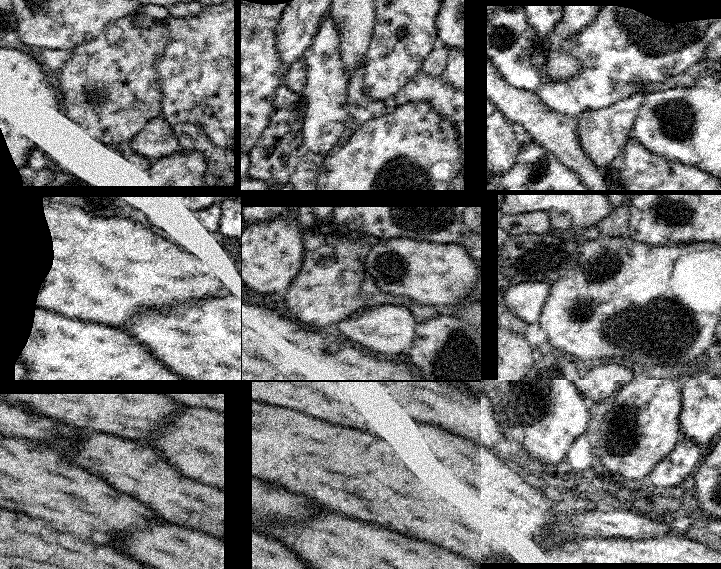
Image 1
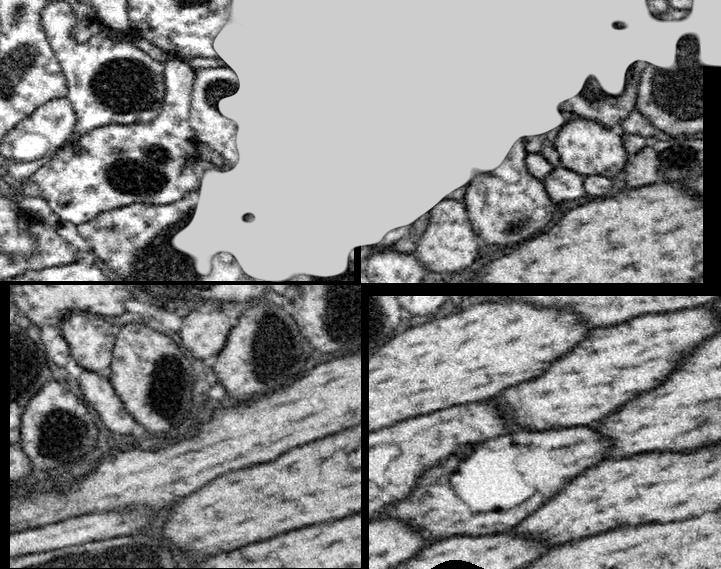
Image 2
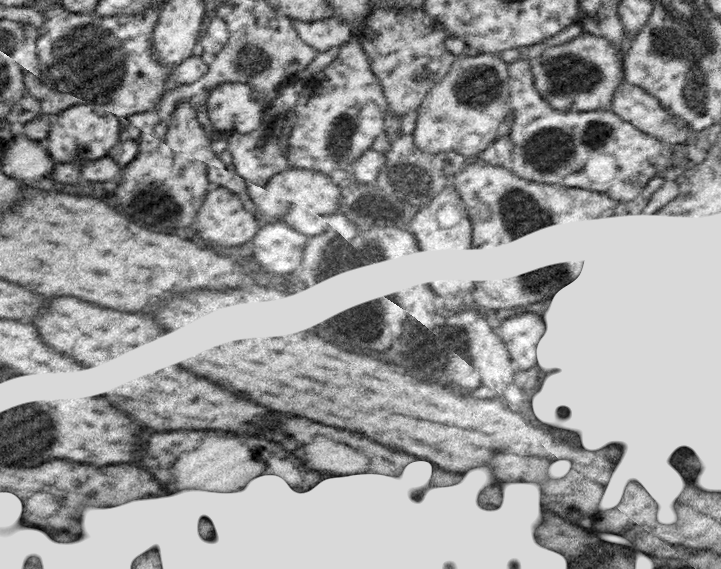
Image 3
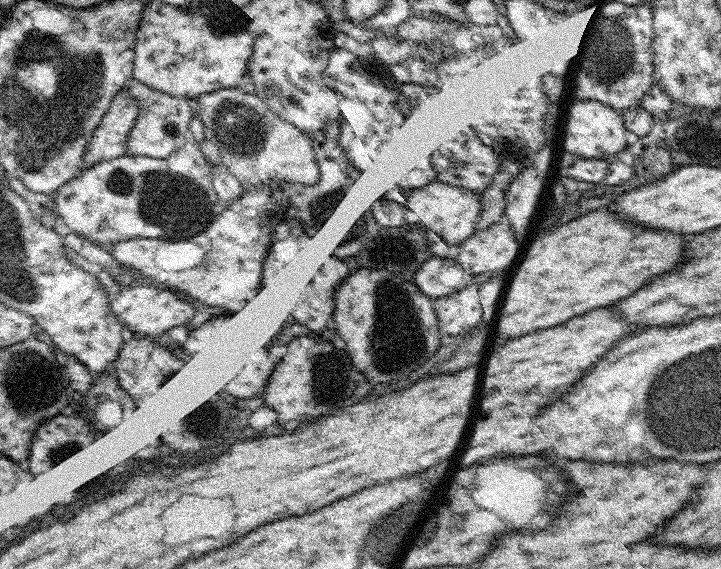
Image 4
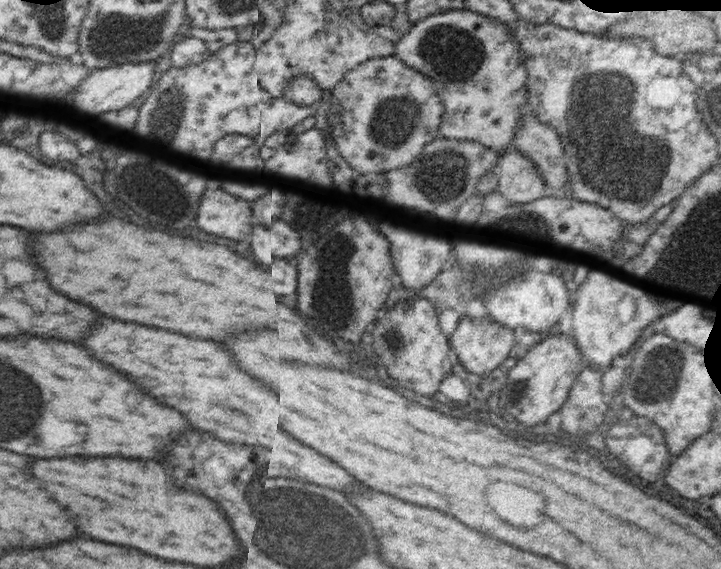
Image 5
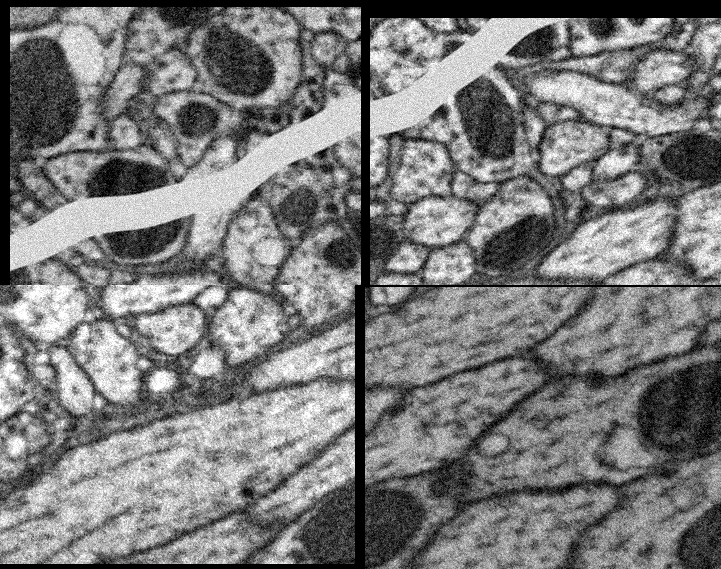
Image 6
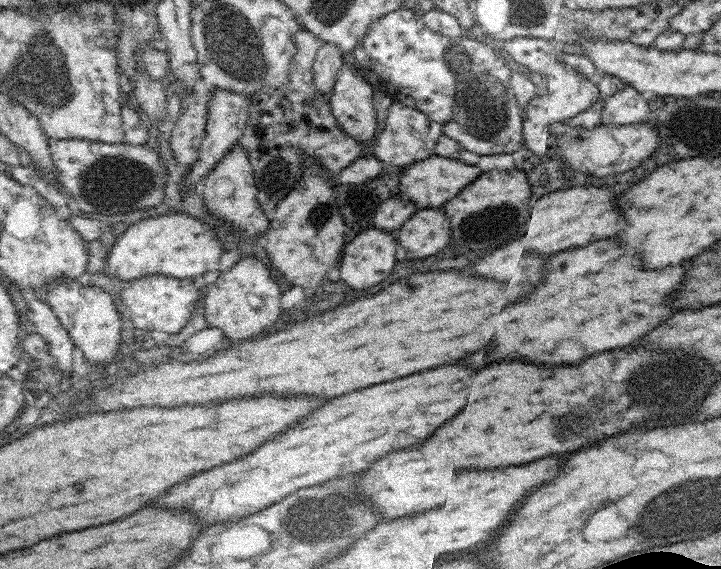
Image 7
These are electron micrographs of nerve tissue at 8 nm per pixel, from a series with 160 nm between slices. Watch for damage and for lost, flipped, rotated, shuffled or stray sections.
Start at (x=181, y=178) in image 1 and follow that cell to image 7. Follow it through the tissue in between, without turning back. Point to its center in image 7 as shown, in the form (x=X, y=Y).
(x=558, y=93)

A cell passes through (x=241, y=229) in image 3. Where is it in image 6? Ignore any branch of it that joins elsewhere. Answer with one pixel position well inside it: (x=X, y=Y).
(x=448, y=266)

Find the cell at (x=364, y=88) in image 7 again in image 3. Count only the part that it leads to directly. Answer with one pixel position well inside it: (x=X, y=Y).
(x=340, y=111)

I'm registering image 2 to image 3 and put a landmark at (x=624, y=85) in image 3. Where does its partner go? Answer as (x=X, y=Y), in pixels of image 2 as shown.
(x=74, y=95)

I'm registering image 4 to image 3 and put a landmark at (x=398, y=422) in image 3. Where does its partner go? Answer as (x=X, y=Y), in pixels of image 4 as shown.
(x=359, y=462)

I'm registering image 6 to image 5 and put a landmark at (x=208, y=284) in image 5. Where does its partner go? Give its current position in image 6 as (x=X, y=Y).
(x=467, y=319)

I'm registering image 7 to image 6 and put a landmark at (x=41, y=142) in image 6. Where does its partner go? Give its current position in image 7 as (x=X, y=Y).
(x=44, y=122)

